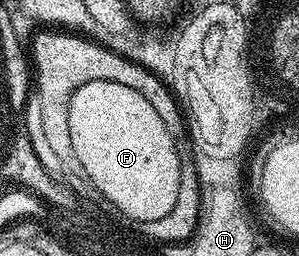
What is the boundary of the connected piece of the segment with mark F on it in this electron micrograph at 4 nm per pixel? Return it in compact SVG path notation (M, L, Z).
M92 80L92 84L86 85L79 91L79 101L82 106L70 105L70 126L64 134L74 134L74 147L71 150L78 150L78 158L86 162L86 170L90 170L90 185L95 191L99 190L107 198L109 205L122 206L122 216L126 214L138 214L138 218L158 218L158 214L166 214L170 206L174 206L174 194L178 194L178 158L174 158L174 146L170 146L170 138L166 138L166 130L162 130L162 122L158 122L158 114L154 114L156 108L150 110L146 106L148 100L142 102L144 97L138 98L134 90L126 90L126 86L110 86L110 82L103 80Z

